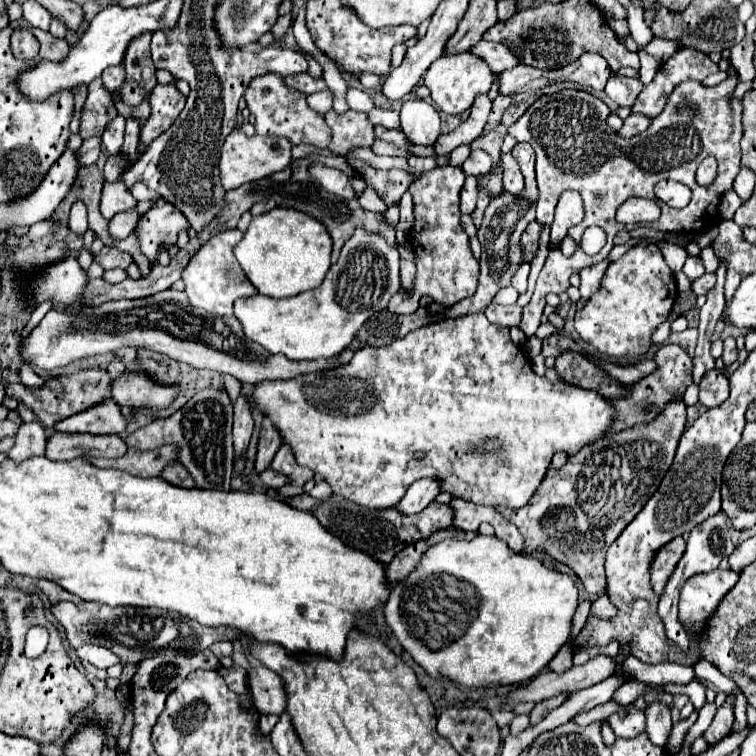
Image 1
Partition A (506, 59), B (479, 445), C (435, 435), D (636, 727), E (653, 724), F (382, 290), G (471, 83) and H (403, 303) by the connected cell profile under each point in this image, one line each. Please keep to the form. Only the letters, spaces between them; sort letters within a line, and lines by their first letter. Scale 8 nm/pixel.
A
B C
D
E
F
G
H

